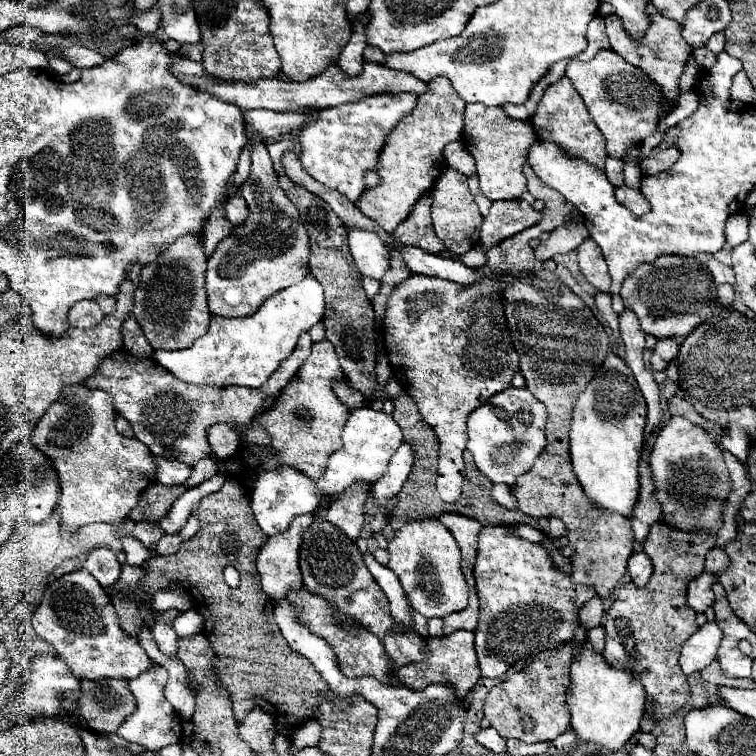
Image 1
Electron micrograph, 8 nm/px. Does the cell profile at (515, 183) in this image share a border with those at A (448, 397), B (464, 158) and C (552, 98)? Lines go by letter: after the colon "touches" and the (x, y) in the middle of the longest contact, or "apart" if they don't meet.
A: touches (525, 175)
B: touches (472, 156)
C: touches (533, 130)

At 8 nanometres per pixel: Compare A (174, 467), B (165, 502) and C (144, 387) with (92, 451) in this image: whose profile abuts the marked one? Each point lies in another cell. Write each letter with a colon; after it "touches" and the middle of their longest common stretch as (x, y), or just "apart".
A: touches (154, 467)
B: touches (142, 490)
C: touches (105, 392)

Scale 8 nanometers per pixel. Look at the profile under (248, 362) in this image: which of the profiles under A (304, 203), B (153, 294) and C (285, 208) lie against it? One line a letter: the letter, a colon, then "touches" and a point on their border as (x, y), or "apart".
A: touches (323, 293)
B: touches (192, 342)
C: touches (263, 303)

